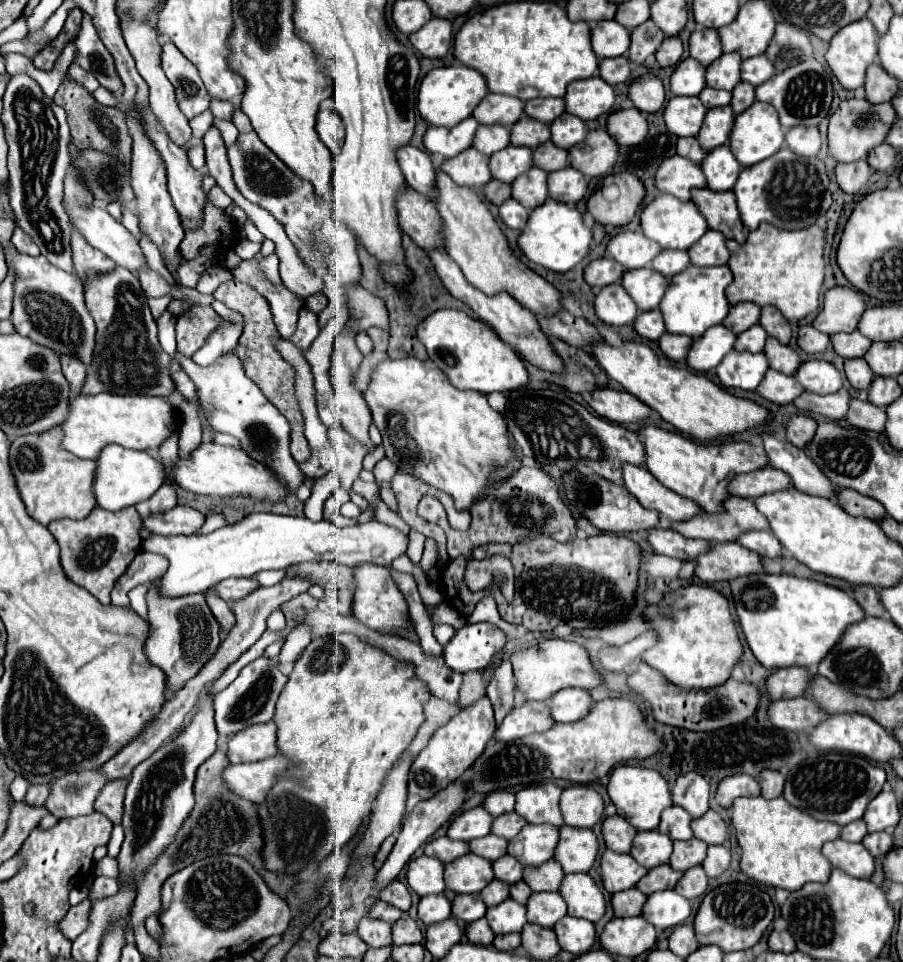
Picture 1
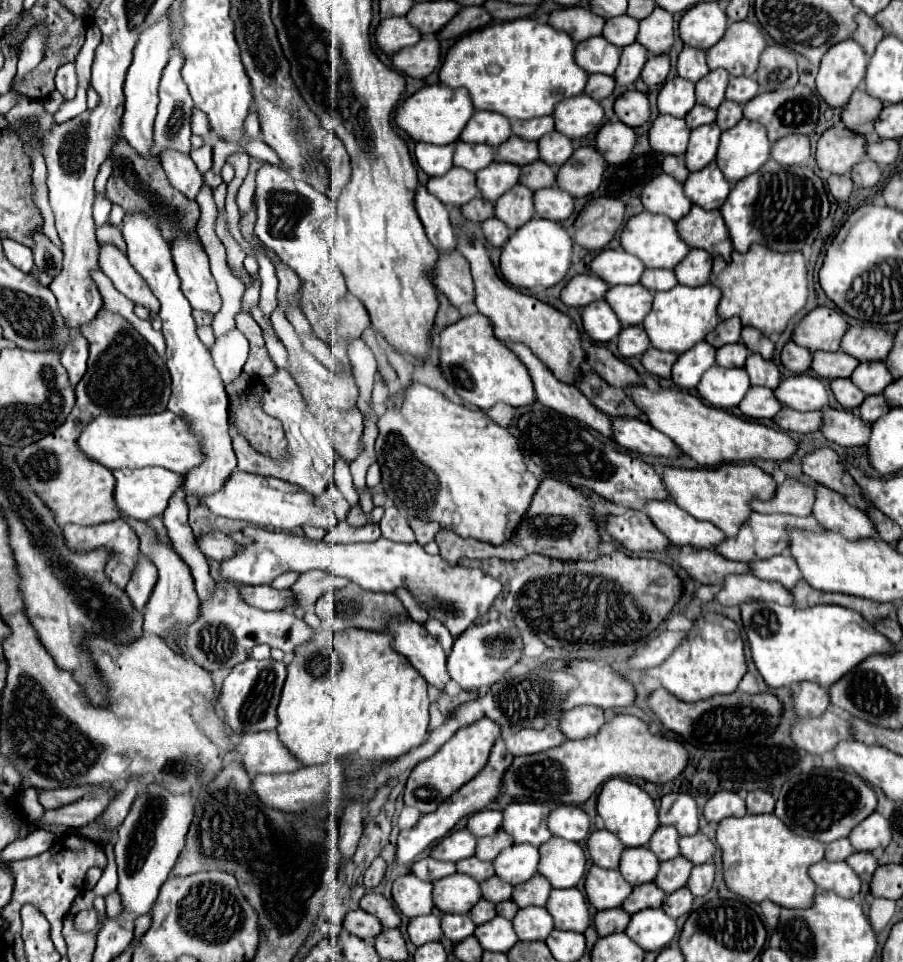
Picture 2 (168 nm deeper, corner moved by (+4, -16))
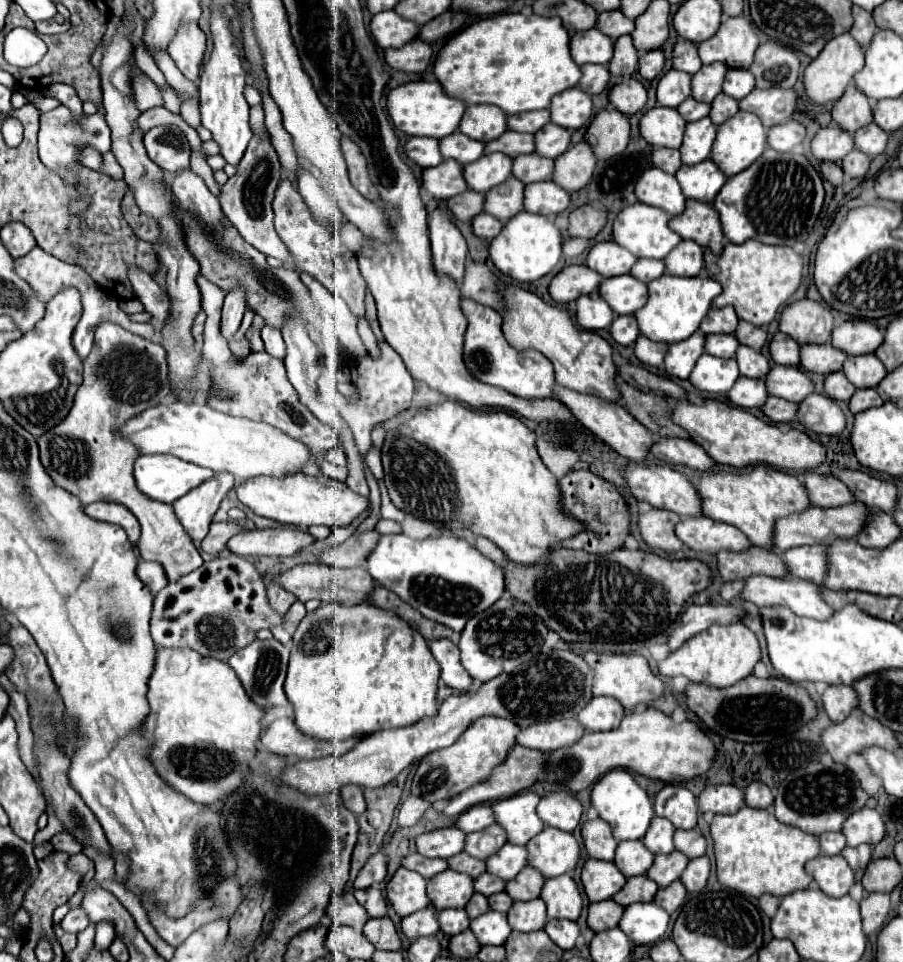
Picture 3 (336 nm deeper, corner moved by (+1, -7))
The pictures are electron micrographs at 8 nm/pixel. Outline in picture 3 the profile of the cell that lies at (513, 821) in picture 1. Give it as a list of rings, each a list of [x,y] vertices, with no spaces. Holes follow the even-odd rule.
[[[490,825],[482,831],[470,833],[466,835],[466,845],[464,851],[468,855],[474,855],[476,859],[488,859],[490,855],[494,855],[502,845],[506,843],[506,833],[502,831],[502,827],[498,825]]]

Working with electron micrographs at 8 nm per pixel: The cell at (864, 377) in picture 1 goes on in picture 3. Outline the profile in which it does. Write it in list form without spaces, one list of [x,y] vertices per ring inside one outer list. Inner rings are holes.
[[[842,371],[838,373],[830,373],[824,379],[824,391],[830,399],[840,399],[840,401],[848,401],[854,395],[854,385],[842,375]]]

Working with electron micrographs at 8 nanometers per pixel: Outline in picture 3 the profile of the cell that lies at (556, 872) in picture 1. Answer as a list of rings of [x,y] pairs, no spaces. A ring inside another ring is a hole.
[[[524,867],[520,871],[520,875],[516,875],[512,881],[506,883],[506,893],[514,899],[514,901],[530,901],[540,897],[544,885],[544,877],[538,875],[538,871],[534,867]]]

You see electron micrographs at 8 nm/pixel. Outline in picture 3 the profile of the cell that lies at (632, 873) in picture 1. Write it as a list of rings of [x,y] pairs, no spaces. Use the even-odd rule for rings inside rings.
[[[588,859],[582,867],[582,887],[592,903],[612,899],[612,895],[616,895],[624,883],[626,877],[620,875],[616,865],[610,861]]]

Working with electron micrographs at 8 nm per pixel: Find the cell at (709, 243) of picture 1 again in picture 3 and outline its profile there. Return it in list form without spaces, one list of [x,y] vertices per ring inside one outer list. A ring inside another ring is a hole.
[[[682,241],[670,255],[664,259],[666,273],[670,275],[684,275],[684,277],[696,277],[702,271],[702,247],[698,243]]]

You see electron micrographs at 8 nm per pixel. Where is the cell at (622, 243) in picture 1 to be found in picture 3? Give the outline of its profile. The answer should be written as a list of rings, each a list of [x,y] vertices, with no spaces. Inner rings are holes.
[[[614,241],[596,243],[586,257],[586,265],[596,273],[600,273],[604,279],[630,273],[634,263],[636,263],[636,257]]]

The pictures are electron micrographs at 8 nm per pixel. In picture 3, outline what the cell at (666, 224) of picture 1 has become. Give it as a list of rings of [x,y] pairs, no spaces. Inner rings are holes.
[[[634,203],[630,207],[624,207],[612,223],[612,235],[620,247],[626,247],[630,253],[638,257],[652,257],[652,259],[664,259],[682,241],[678,233],[670,231],[666,211],[644,203]]]

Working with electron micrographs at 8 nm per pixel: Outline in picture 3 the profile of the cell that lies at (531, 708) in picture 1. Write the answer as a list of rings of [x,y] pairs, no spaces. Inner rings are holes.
[[[558,719],[530,725],[520,731],[516,741],[528,749],[556,751],[558,747],[570,747],[570,743],[576,743],[584,733],[586,729],[576,719]]]

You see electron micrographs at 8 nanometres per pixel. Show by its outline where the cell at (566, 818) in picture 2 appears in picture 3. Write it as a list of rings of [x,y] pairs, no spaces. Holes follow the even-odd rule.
[[[554,791],[542,797],[542,803],[538,803],[538,817],[550,827],[574,831],[582,817],[582,805],[574,795],[566,791]]]

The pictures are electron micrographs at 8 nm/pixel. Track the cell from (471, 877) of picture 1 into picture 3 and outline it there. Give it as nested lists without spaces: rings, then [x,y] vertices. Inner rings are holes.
[[[446,869],[428,881],[428,899],[438,911],[464,909],[472,895],[474,895],[472,877],[468,877],[466,873]]]

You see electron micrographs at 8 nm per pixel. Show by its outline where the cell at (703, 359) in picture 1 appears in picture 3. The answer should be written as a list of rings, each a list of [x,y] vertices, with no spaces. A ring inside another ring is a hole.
[[[696,331],[690,339],[670,345],[670,351],[666,351],[664,369],[670,377],[688,379],[690,371],[694,369],[698,357],[702,353],[704,353],[704,335],[700,331]]]

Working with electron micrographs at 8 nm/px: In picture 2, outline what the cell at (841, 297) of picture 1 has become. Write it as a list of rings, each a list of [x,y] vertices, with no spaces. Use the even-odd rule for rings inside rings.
[[[819,306],[811,310],[795,328],[793,332],[793,342],[809,348],[811,352],[817,350],[827,350],[835,352],[841,346],[841,338],[847,332],[849,324],[841,310],[829,308],[829,306]]]

